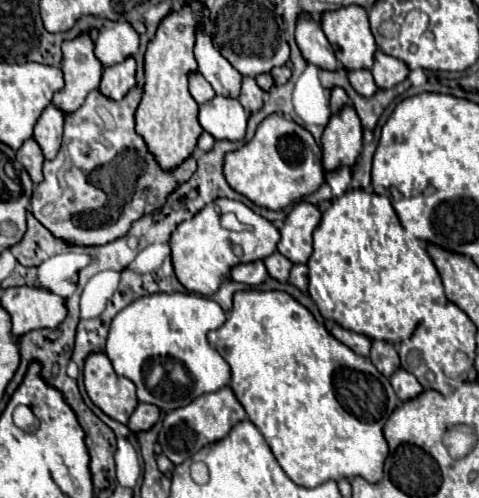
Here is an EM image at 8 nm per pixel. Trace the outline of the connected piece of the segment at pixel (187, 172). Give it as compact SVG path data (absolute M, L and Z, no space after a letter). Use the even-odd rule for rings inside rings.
M138 84L120 102L112 102L94 90L88 94L80 110L64 118L62 148L54 160L44 161L42 184L36 186L30 202L30 212L54 236L80 246L112 242L124 236L136 218L164 206L168 194L178 186L178 182L184 182L194 174L196 160L192 156L174 172L166 172L156 164L152 154L148 154L146 142L134 130L134 112L140 104L140 94L142 90ZM74 180L80 182L76 184ZM104 202L110 204L110 216L102 216L102 222L84 226L80 220L82 216L78 214L102 208L106 206Z

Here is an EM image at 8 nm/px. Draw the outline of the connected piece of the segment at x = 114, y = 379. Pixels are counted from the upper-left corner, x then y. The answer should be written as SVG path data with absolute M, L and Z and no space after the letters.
M92 354L84 364L84 386L90 400L112 420L128 422L138 406L136 386L122 376L116 376L106 354Z

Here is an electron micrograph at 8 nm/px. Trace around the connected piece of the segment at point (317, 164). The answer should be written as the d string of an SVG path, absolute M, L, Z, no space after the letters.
M282 114L260 122L254 138L224 160L224 176L232 190L268 210L282 210L310 196L324 182L322 152L312 134Z

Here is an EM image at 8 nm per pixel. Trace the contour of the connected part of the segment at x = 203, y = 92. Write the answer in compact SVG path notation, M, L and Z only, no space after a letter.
M200 72L190 74L190 94L198 104L206 104L216 96L212 86L208 86L208 82L204 82L204 78L200 78Z

